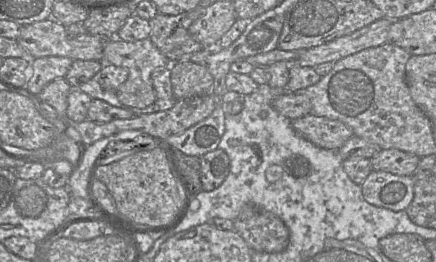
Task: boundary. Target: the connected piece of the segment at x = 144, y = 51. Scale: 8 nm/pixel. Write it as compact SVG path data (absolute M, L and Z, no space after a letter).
M117 37L105 39L102 62L128 70L126 81L117 89L117 97L121 103L134 108L145 108L155 101L151 74L158 68L171 65L166 56L161 53L150 38L134 42L126 42Z

